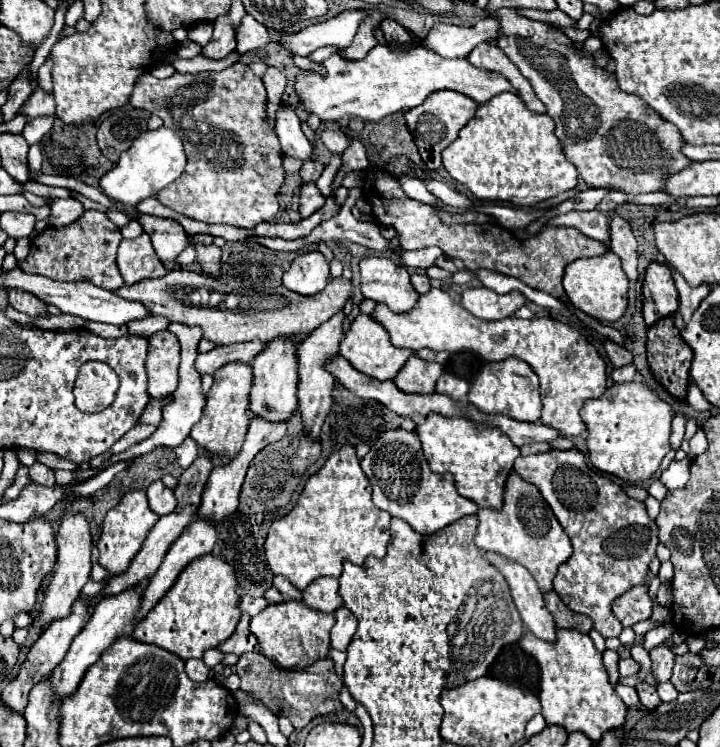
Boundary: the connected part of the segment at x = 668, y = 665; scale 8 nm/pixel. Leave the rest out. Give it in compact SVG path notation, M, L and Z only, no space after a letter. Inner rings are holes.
M657 645L655 649L649 651L649 657L651 657L651 669L653 669L653 675L657 679L657 685L669 681L671 669L675 663L675 655L671 653L671 647L669 645Z

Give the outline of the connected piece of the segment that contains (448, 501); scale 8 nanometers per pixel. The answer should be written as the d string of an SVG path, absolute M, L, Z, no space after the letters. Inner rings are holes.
M401 427L385 431L361 461L361 469L373 485L375 507L391 513L391 517L407 521L421 535L437 533L445 525L457 521L461 515L477 513L475 503L457 493L449 473L439 475L429 469L415 431L405 431Z

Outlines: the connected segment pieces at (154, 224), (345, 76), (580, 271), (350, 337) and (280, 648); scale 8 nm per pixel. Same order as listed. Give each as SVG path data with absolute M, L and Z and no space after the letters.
M141 215L139 223L145 229L145 233L151 237L155 253L161 259L161 263L165 263L165 265L175 263L177 255L189 245L189 235L173 219Z
M379 45L379 47L373 47L365 59L359 59L359 61L347 61L339 53L333 53L327 61L323 61L323 65L327 69L327 77L319 77L313 71L301 71L297 77L297 83L295 83L295 89L301 97L305 111L319 115L321 121L337 121L337 119L349 117L349 115L361 117L367 121L379 121L391 113L413 109L413 107L421 105L431 93L443 91L443 89L463 93L479 105L487 103L493 95L503 93L503 91L517 93L517 89L513 89L513 85L503 75L487 71L487 69L479 69L479 67L471 65L467 59L445 59L425 45L413 47L409 51L397 51L397 49L391 51L387 45Z
M607 253L601 257L589 257L589 259L577 259L573 261L563 275L563 289L569 301L581 309L583 313L603 319L603 321L617 321L625 309L627 309L627 289L629 279L625 271L621 269L621 259L615 253Z
M359 313L351 327L345 331L343 339L341 339L341 345L339 345L339 353L361 373L373 377L373 379L379 379L379 381L387 381L387 379L393 379L399 369L403 367L403 363L413 355L411 349L399 349L399 347L393 347L389 343L389 333L387 329L377 323L371 315L365 315L365 313Z
M283 601L267 605L251 619L251 633L257 637L261 653L285 669L303 669L329 653L329 631L335 623L331 613L309 609L303 601Z

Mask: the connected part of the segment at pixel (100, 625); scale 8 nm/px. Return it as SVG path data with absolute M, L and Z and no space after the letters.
M143 585L139 587L133 587L133 589L127 589L119 595L113 595L113 597L105 597L97 603L91 619L87 621L87 625L81 629L81 633L73 639L65 659L53 669L51 673L51 685L53 685L53 693L55 693L55 699L57 701L63 701L65 697L73 695L75 689L79 687L85 671L97 663L97 659L101 657L101 653L117 639L117 637L127 637L131 635L133 631L133 619L135 619L135 611L139 609L139 603L141 603L141 593L143 593Z

